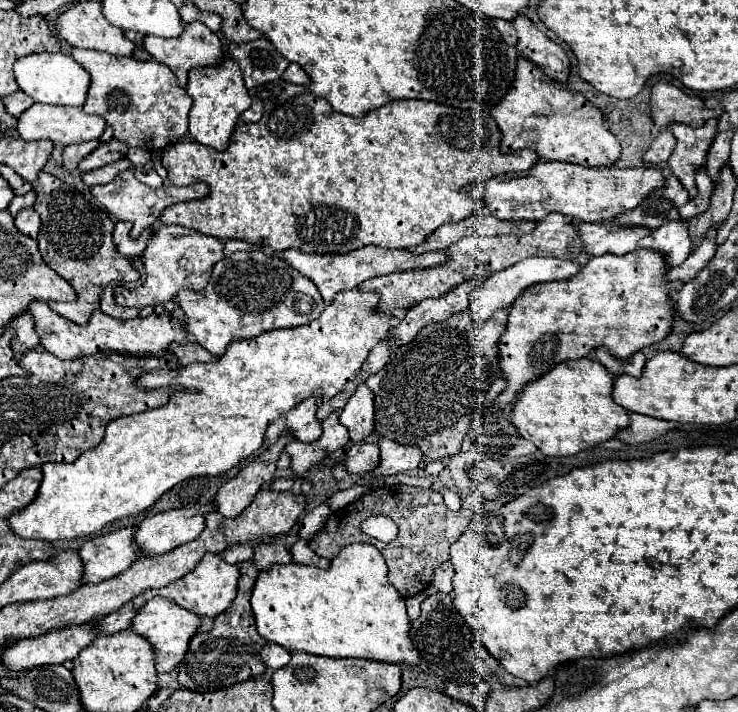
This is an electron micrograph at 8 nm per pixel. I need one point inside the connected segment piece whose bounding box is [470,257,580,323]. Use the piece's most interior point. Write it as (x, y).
(500, 289)

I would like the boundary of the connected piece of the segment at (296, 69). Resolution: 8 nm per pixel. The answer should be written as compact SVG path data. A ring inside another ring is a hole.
M290 63L288 69L284 71L282 79L284 79L284 81L290 81L290 83L298 83L298 85L308 85L308 83L310 83L308 75L304 73L304 69L302 69L298 63Z

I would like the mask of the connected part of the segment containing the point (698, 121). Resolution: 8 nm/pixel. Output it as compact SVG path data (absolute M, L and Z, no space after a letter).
M658 81L650 91L650 113L658 127L666 127L668 123L700 127L710 117L718 117L722 109L708 109L704 107L700 97L690 97L676 85L668 81Z

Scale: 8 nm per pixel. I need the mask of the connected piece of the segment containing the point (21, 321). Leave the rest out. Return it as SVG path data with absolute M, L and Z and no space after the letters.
M28 311L20 313L18 319L10 321L10 327L14 329L16 339L18 339L26 349L34 349L34 347L40 345L40 337L38 337L36 331L34 331L34 319L32 319L32 315L30 315Z

